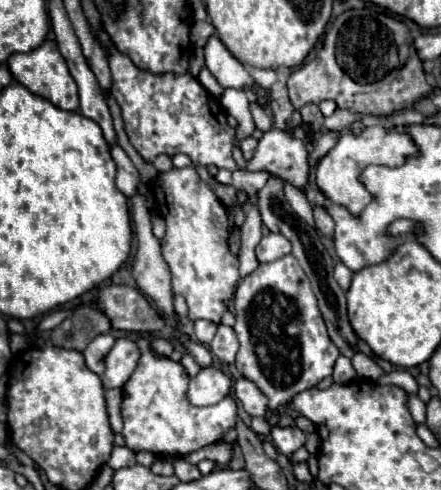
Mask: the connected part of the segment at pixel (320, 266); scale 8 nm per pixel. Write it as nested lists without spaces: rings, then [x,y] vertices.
[[[269,180],[269,184],[265,184],[265,188],[259,192],[259,212],[261,212],[261,220],[263,224],[271,230],[271,232],[277,232],[277,234],[283,234],[293,250],[291,254],[299,260],[305,276],[309,278],[311,282],[311,288],[319,300],[319,310],[323,314],[323,320],[325,320],[325,326],[327,326],[327,332],[329,332],[329,338],[331,342],[339,348],[339,352],[347,358],[353,358],[353,354],[359,350],[357,348],[357,336],[349,324],[349,318],[347,318],[347,300],[345,300],[345,292],[339,288],[339,284],[333,280],[333,258],[329,256],[329,252],[325,250],[325,246],[321,244],[319,240],[319,234],[313,226],[305,224],[303,226],[303,220],[293,212],[291,204],[285,200],[285,196],[281,196],[281,184],[277,184],[277,180]]]

